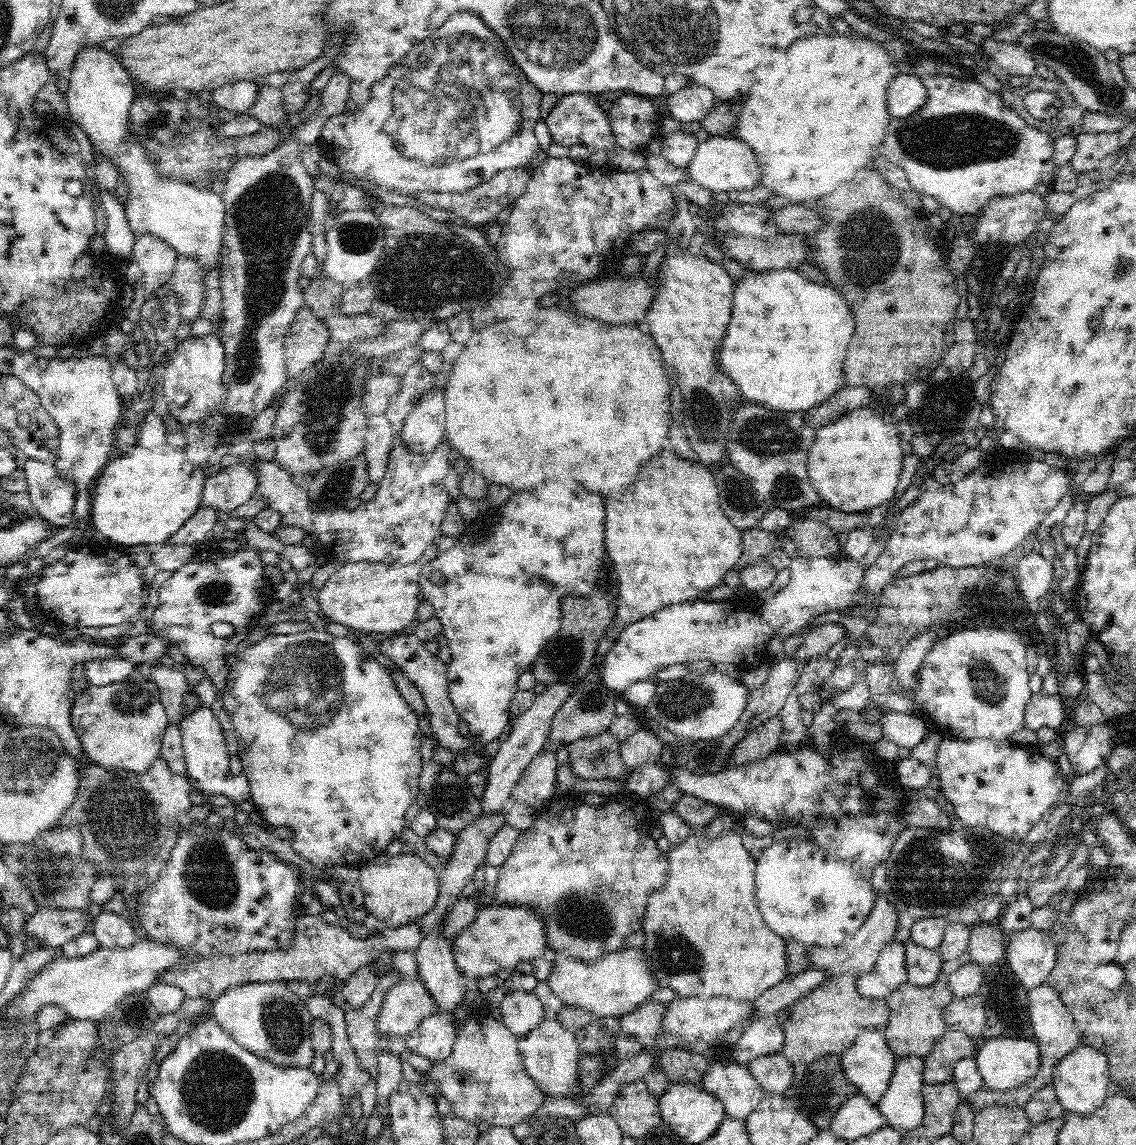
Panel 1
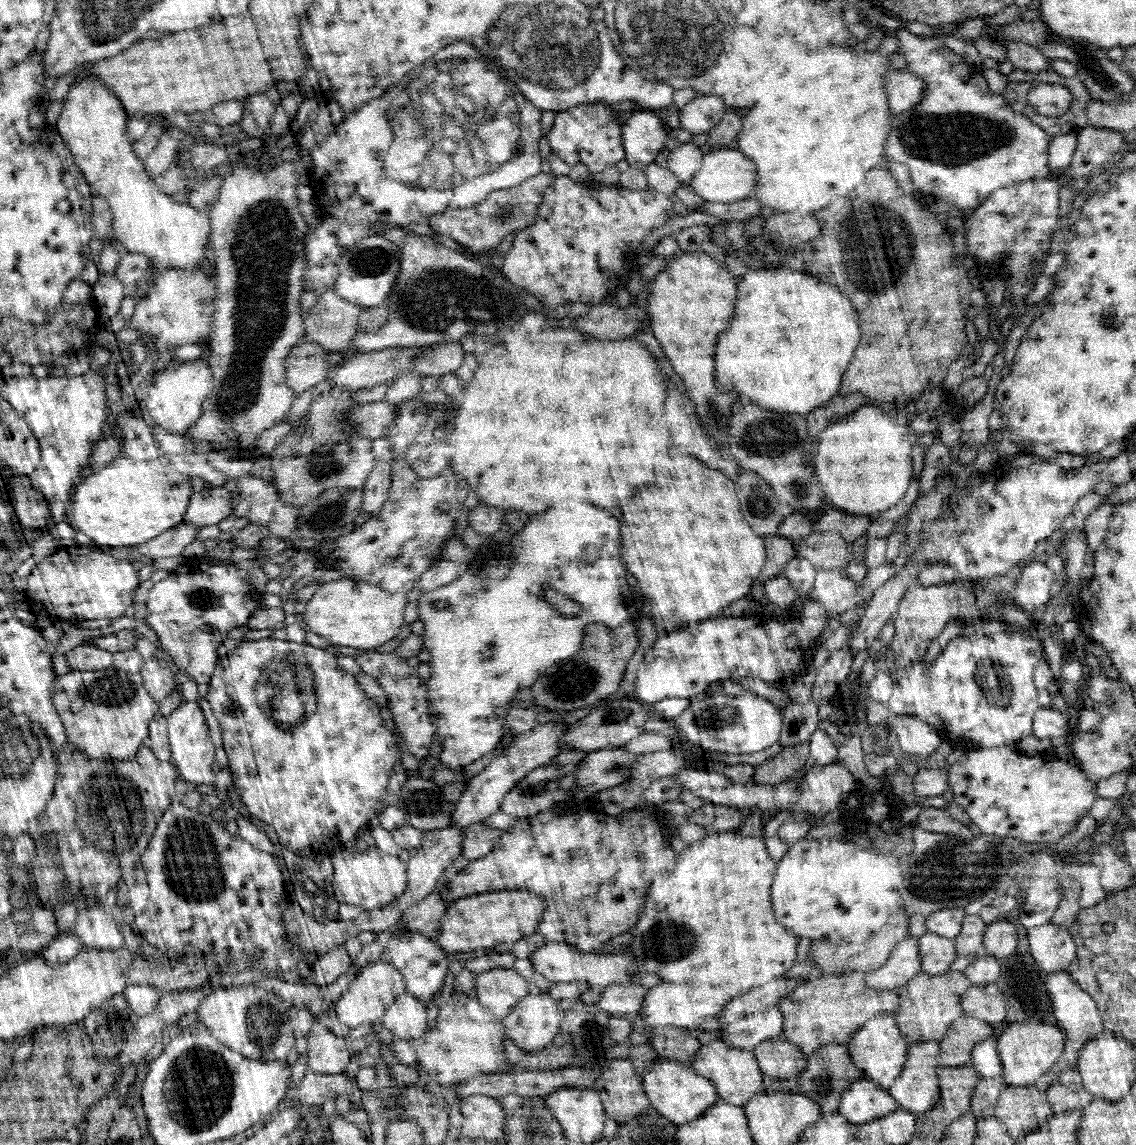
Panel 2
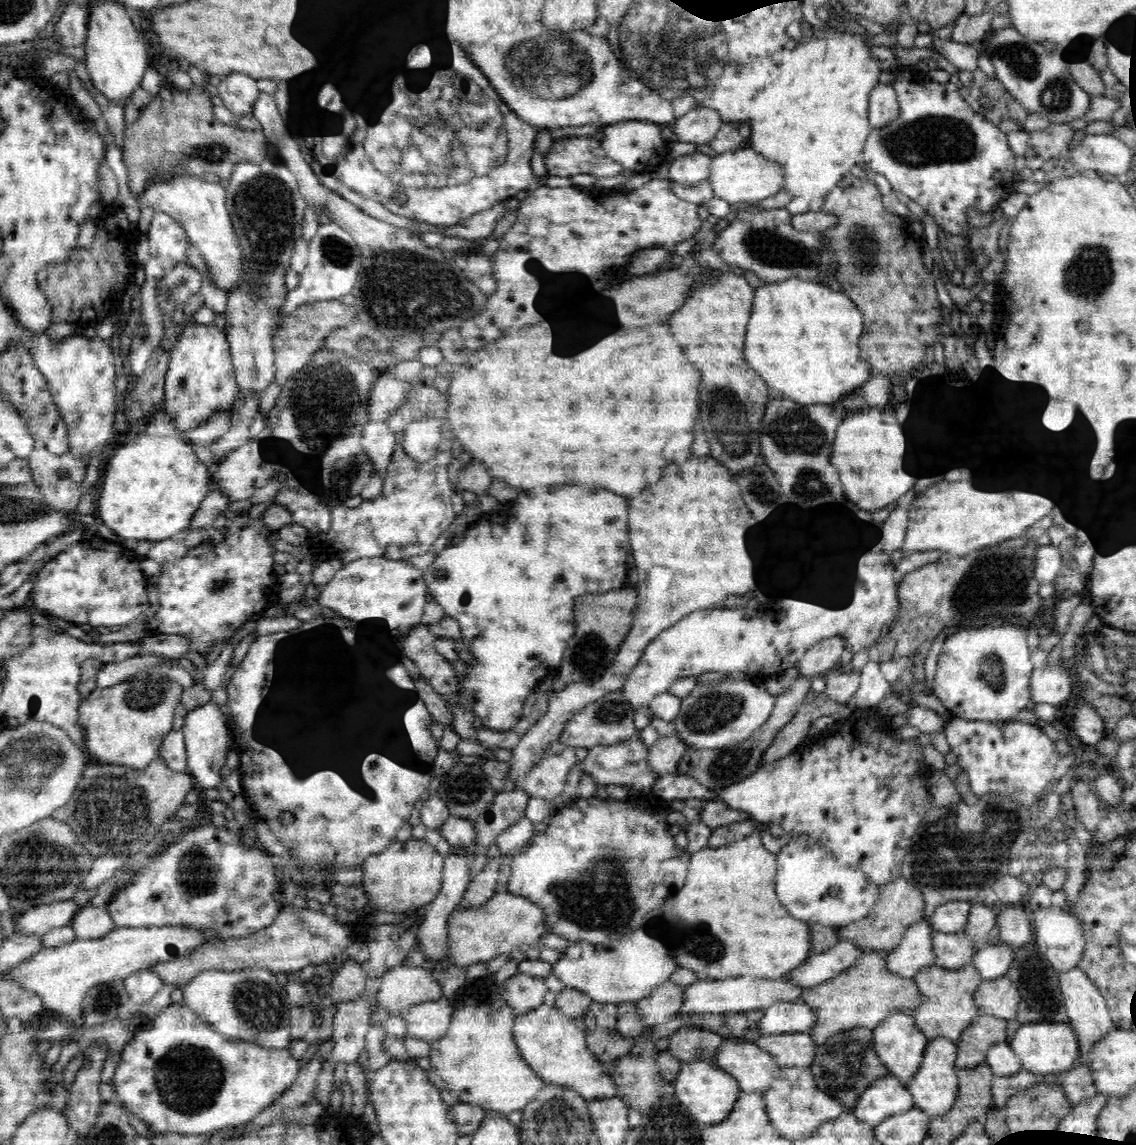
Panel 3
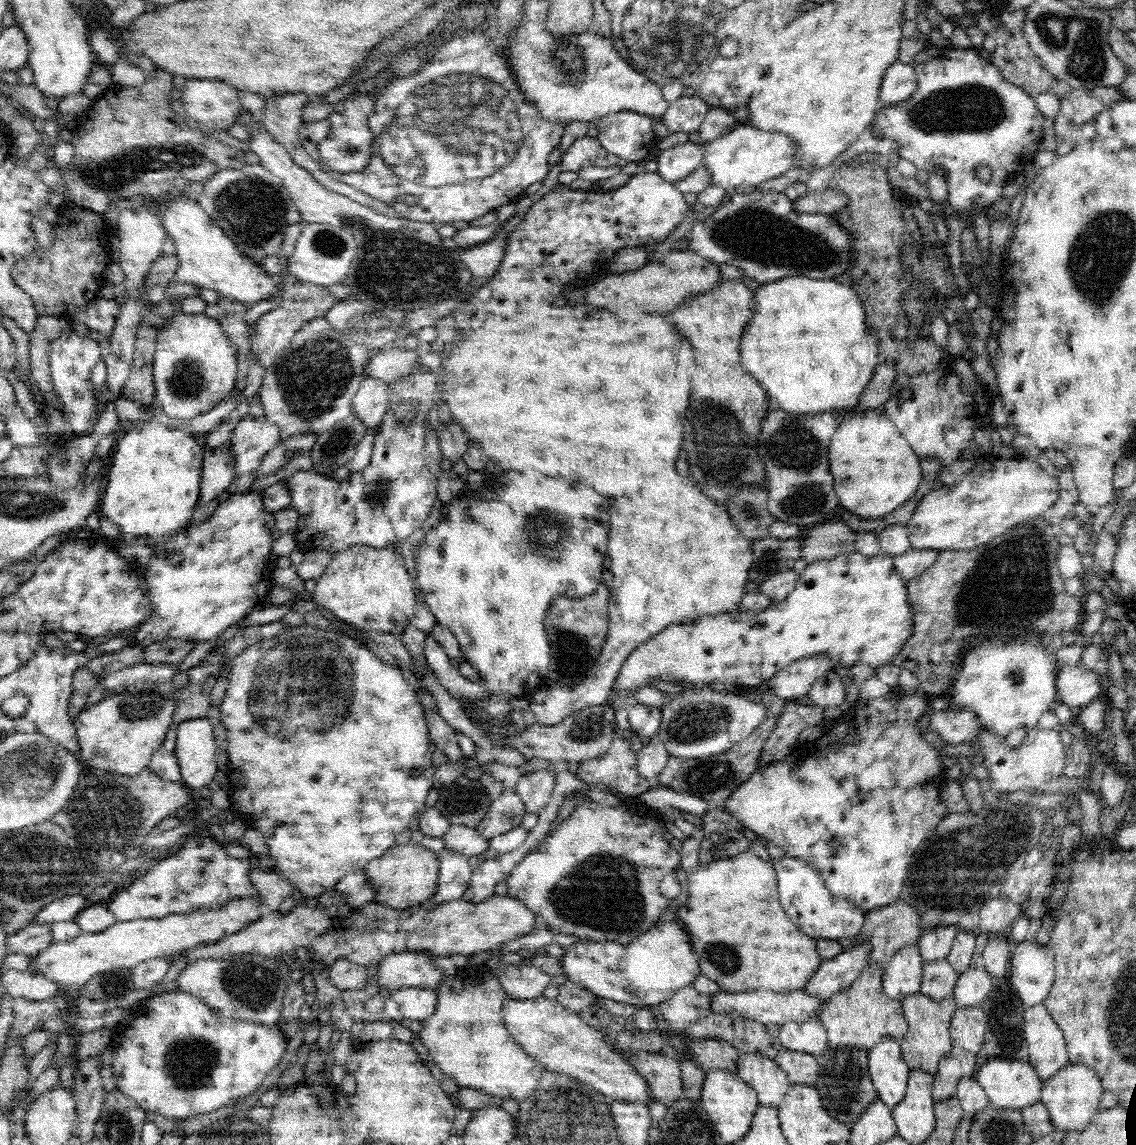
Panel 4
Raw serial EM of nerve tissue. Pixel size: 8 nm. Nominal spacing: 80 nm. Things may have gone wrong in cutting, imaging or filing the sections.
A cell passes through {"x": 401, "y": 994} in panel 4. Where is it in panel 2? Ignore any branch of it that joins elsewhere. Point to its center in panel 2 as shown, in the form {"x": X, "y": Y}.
{"x": 406, "y": 1017}

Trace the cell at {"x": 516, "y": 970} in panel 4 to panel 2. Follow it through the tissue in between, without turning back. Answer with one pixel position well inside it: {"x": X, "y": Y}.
{"x": 501, "y": 989}

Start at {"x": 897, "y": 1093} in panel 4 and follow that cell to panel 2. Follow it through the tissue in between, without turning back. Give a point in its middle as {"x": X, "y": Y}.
{"x": 878, "y": 1048}

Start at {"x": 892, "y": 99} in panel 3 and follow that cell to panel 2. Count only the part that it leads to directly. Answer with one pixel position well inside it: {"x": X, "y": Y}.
{"x": 906, "y": 89}

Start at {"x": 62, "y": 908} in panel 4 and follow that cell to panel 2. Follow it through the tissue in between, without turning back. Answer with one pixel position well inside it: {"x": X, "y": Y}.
{"x": 28, "y": 931}

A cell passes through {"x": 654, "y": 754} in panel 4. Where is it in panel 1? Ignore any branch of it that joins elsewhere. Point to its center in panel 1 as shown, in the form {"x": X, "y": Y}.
{"x": 644, "y": 746}

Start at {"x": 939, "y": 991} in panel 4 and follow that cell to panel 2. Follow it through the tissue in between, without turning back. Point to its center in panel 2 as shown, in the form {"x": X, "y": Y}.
{"x": 937, "y": 953}

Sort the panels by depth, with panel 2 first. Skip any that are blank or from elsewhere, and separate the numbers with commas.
2, 1, 3, 4

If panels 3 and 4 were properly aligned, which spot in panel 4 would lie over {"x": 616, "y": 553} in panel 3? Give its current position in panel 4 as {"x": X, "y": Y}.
{"x": 591, "y": 557}

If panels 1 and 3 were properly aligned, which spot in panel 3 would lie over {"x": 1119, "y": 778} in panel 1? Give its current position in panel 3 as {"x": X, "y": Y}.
{"x": 1124, "y": 752}

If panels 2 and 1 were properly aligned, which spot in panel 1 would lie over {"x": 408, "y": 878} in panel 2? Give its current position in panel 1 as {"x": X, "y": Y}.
{"x": 434, "y": 890}

